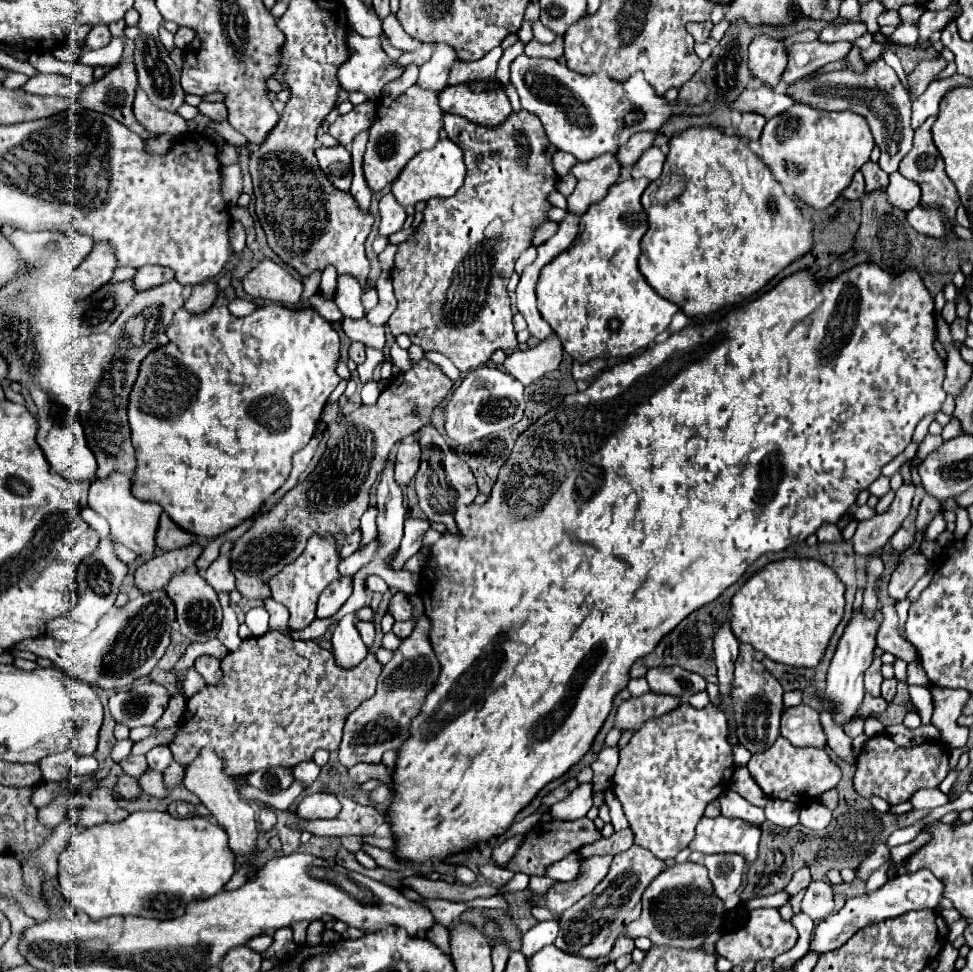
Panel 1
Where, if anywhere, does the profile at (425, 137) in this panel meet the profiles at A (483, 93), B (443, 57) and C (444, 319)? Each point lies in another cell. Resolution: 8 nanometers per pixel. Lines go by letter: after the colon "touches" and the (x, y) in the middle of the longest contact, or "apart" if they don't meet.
A: touches (439, 105)
B: touches (426, 88)
C: touches (442, 120)

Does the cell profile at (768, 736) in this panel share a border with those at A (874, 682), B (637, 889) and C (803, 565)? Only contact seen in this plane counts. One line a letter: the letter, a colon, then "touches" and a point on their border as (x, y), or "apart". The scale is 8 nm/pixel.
A: apart
B: apart
C: touches (751, 646)

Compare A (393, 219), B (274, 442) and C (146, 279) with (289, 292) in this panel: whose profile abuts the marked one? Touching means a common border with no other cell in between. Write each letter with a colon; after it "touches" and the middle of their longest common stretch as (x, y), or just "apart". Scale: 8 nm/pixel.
A: apart
B: touches (280, 302)
C: apart

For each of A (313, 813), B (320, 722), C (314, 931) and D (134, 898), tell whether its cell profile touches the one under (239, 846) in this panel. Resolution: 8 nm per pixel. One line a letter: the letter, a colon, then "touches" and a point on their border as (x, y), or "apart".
A: apart
B: touches (219, 760)
C: apart
D: touches (227, 838)

